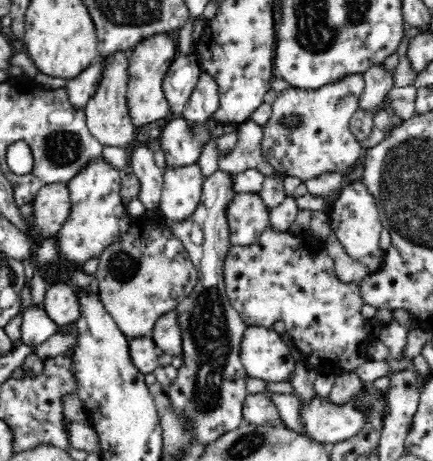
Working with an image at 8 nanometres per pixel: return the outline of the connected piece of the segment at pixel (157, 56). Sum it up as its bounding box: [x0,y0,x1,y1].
[127,34,177,129]

